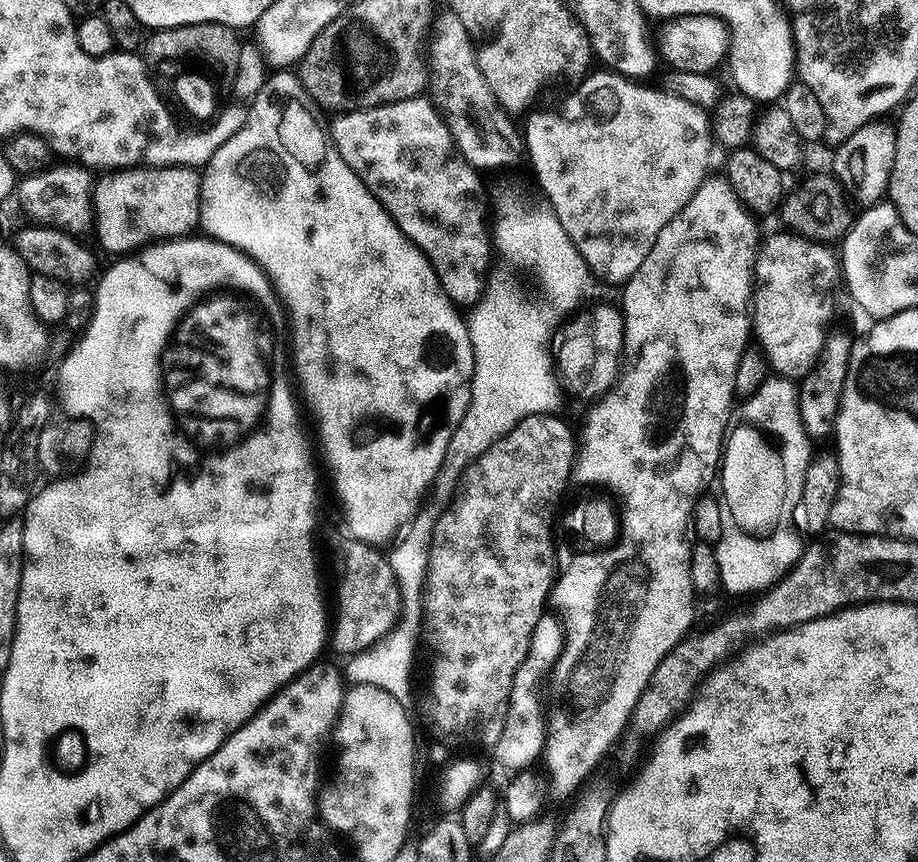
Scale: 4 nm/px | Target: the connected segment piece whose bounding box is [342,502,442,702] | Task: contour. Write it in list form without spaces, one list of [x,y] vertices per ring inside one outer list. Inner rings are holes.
[[[431,502],[425,503],[413,516],[411,524],[403,529],[399,539],[391,545],[392,552],[389,551],[387,557],[388,565],[390,570],[394,570],[394,578],[400,591],[402,605],[400,618],[395,628],[382,636],[377,644],[370,645],[366,651],[358,652],[355,656],[347,657],[345,664],[348,665],[343,665],[342,672],[349,685],[378,686],[386,690],[394,699],[401,702],[407,701],[408,691],[412,688],[412,680],[408,677],[408,667],[411,666],[412,659],[416,656],[416,639],[420,636],[420,628],[422,632],[424,620],[424,583],[428,580],[428,559],[432,535],[441,515],[442,508]]]

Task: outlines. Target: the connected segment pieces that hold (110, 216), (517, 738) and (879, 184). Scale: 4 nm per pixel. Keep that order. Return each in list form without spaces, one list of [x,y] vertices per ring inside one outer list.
[[[169,166],[108,170],[92,185],[92,223],[96,240],[112,254],[131,254],[162,240],[187,237],[200,222],[200,177],[194,168]]]
[[[546,614],[538,618],[538,626],[534,626],[534,634],[530,638],[530,650],[526,650],[526,658],[522,658],[522,666],[518,666],[518,674],[514,674],[514,686],[510,690],[508,709],[506,710],[506,722],[502,725],[502,735],[498,737],[494,749],[496,760],[504,768],[509,768],[509,773],[515,774],[521,770],[528,770],[532,764],[541,759],[544,755],[544,737],[546,735],[546,704],[540,701],[540,687],[545,687],[546,681],[552,675],[552,668],[555,667],[564,648],[564,626],[555,615]]]
[[[873,122],[854,130],[850,138],[835,145],[836,153],[832,156],[831,175],[842,189],[849,201],[857,200],[859,207],[865,209],[872,204],[879,204],[885,199],[890,170],[894,166],[894,150],[896,149],[895,127],[884,125],[884,122]]]

